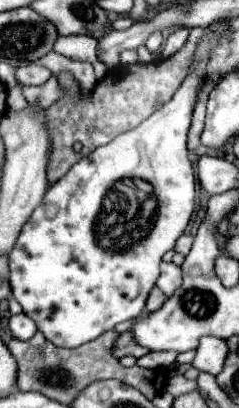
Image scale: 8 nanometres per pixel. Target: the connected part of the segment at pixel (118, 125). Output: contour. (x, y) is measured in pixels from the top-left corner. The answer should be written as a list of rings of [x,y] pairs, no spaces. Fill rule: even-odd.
[[[191,28],[187,44],[171,58],[167,60],[157,60],[151,64],[119,64],[117,68],[109,70],[105,80],[95,86],[95,90],[89,96],[81,94],[79,84],[73,80],[69,72],[61,72],[59,82],[65,90],[65,96],[53,104],[47,110],[47,132],[53,142],[53,152],[49,166],[47,166],[47,176],[51,182],[57,182],[79,158],[87,156],[95,148],[109,144],[115,136],[121,132],[133,130],[139,122],[149,118],[157,108],[161,108],[165,102],[171,100],[173,92],[181,86],[185,74],[191,68],[193,62],[193,52],[197,42],[205,36],[205,28]],[[79,142],[83,148],[79,152],[73,150],[73,144]]]

